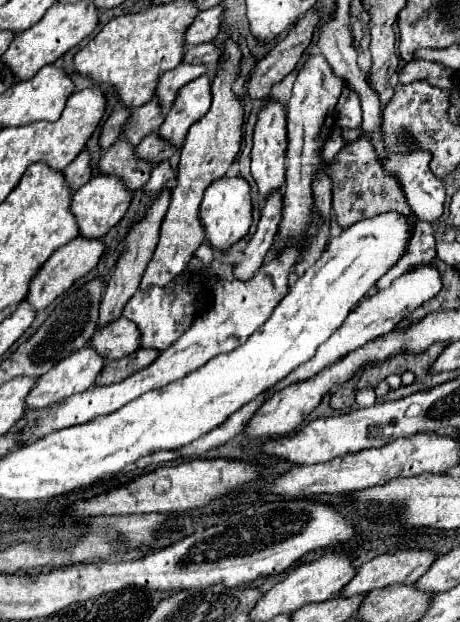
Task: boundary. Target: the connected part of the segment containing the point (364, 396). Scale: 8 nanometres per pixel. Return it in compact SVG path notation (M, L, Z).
M365 387L361 389L357 394L356 394L356 403L360 406L363 407L370 407L373 406L376 401L376 395L374 393L374 389L371 387Z

